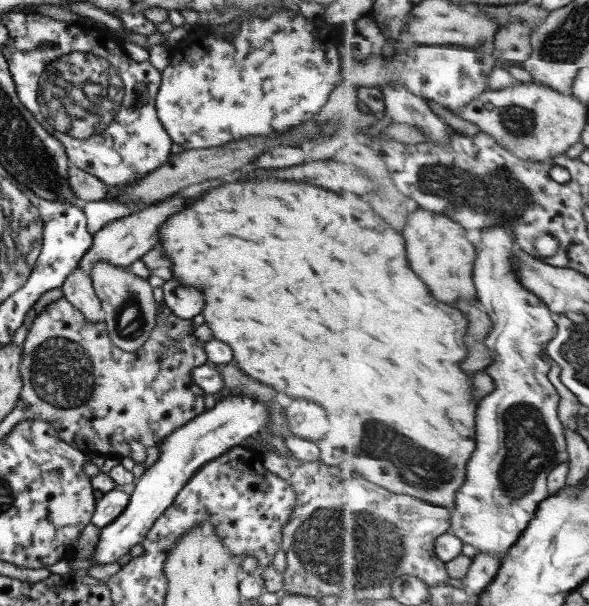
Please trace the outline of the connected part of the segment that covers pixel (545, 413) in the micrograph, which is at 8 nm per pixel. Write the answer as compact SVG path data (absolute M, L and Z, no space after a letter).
M496 225L480 231L480 241L476 245L475 286L482 308L494 323L487 343L496 357L496 362L492 362L486 371L494 379L496 390L484 397L480 403L480 417L476 417L478 447L468 464L467 480L456 496L451 518L453 534L480 552L492 552L500 556L500 561L514 548L537 517L543 501L550 497L550 472L570 459L567 430L558 417L560 395L549 378L552 360L542 352L544 345L558 332L558 325L553 318L554 313L543 302L543 298L532 293L532 290L520 281L520 269L516 269L520 260L517 254L519 248L516 233L512 233L510 226Z

